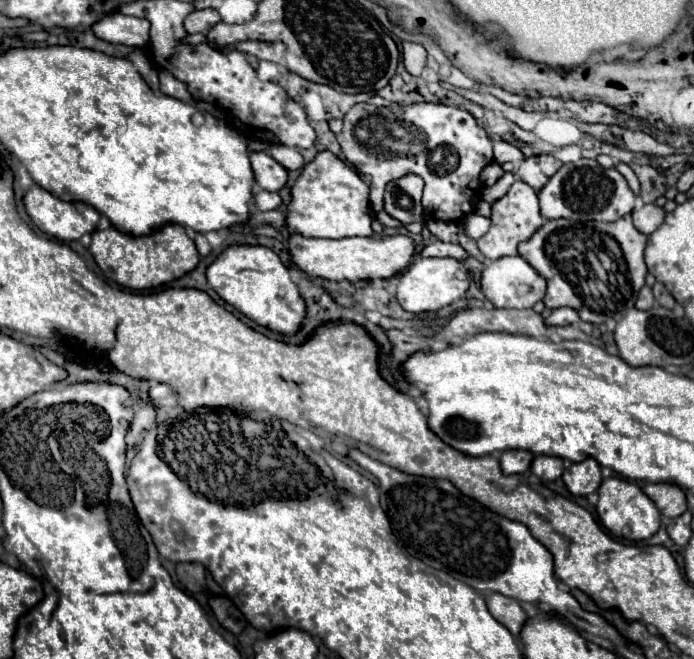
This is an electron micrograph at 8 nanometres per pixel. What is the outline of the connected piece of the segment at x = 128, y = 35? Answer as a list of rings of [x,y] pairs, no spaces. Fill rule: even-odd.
[[[120,12],[102,14],[102,18],[92,24],[92,32],[98,38],[126,46],[144,46],[148,42],[148,28],[148,20],[126,16]]]

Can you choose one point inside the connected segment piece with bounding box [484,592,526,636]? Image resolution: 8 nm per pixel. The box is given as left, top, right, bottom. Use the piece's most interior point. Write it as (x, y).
(507, 611)

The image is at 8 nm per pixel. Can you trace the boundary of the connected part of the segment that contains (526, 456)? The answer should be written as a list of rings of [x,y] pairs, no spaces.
[[[506,450],[500,458],[504,474],[520,474],[530,470],[534,454],[528,450]]]

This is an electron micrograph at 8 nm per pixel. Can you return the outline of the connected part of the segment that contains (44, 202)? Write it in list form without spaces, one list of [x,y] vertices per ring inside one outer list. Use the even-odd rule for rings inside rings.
[[[34,184],[26,194],[24,194],[24,208],[28,212],[28,216],[32,218],[32,222],[46,234],[62,240],[62,242],[70,242],[70,240],[78,240],[82,234],[90,234],[96,230],[100,214],[94,206],[84,204],[84,202],[66,202],[56,198],[54,194],[50,194],[48,190],[40,188],[38,184]]]

